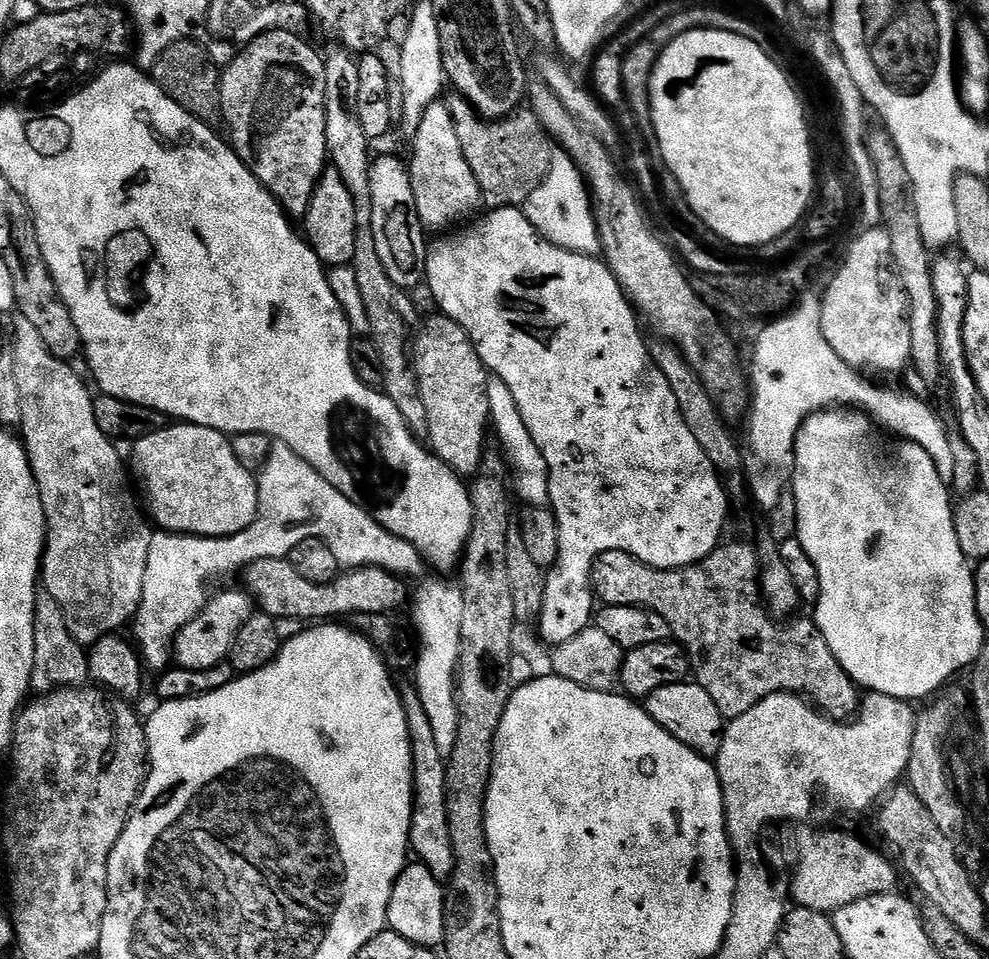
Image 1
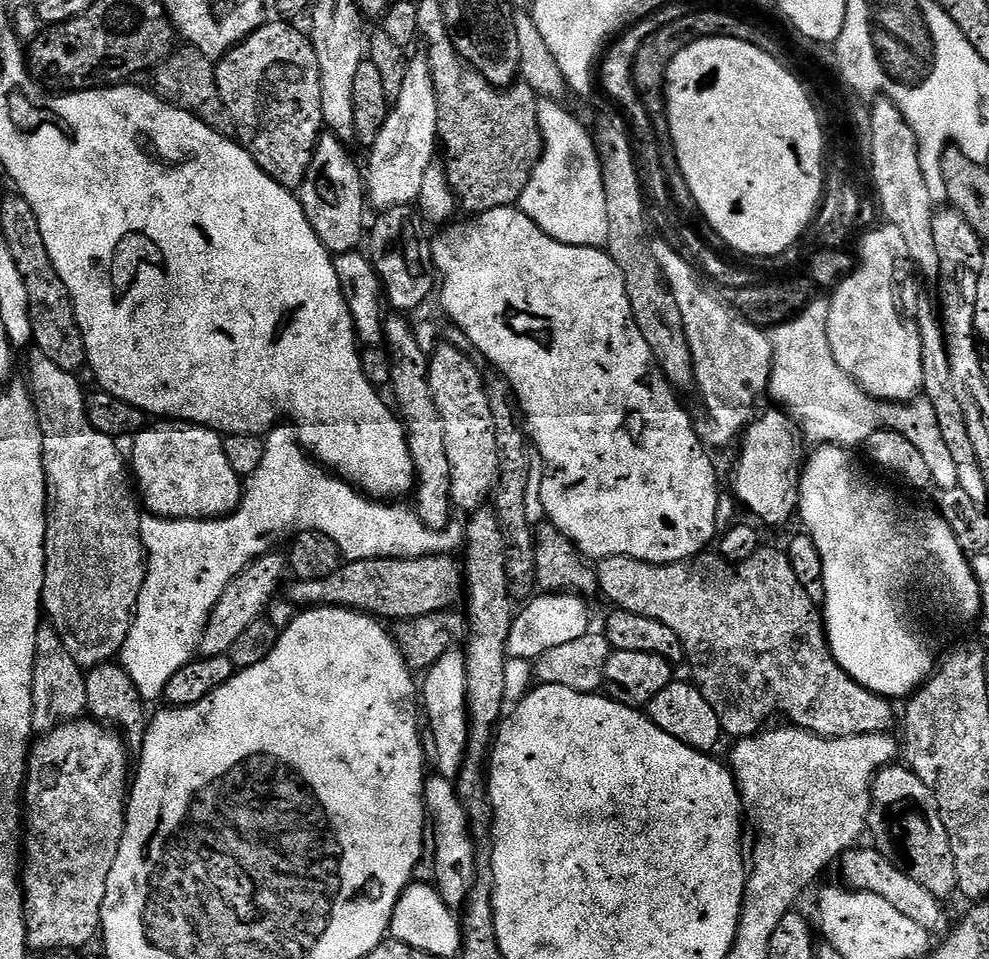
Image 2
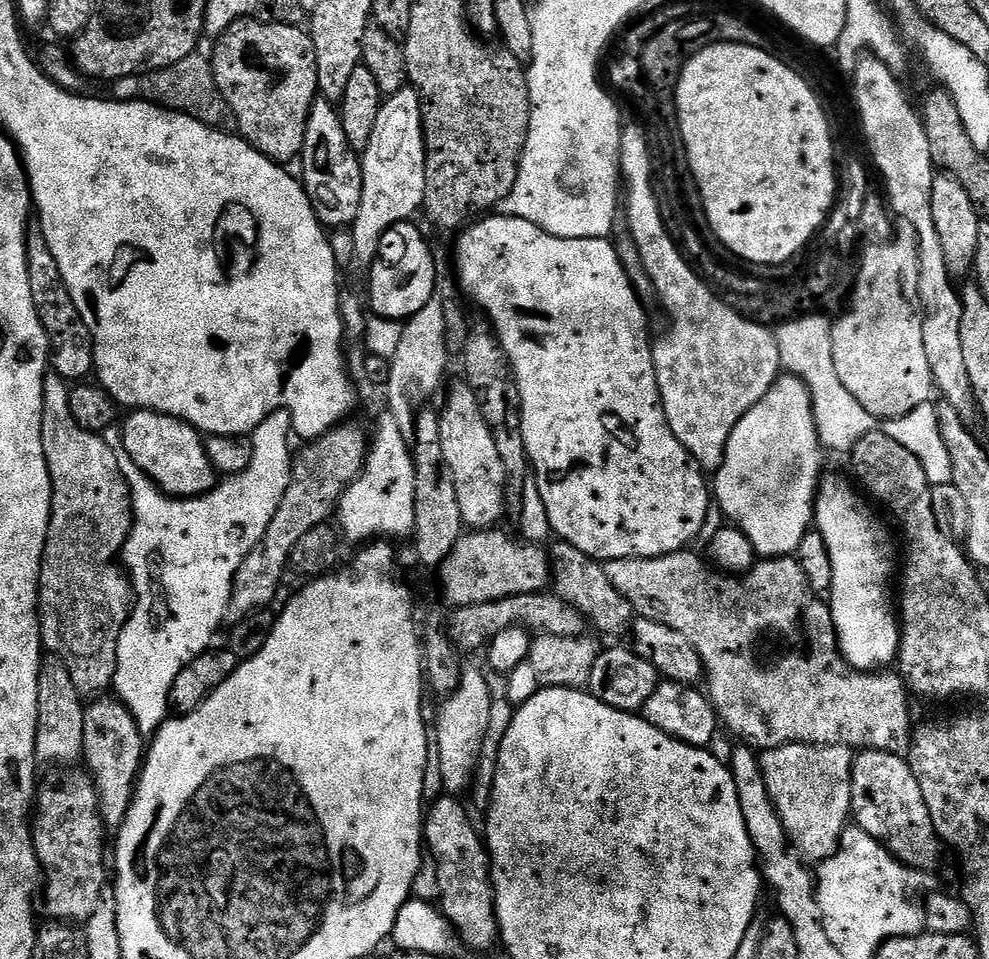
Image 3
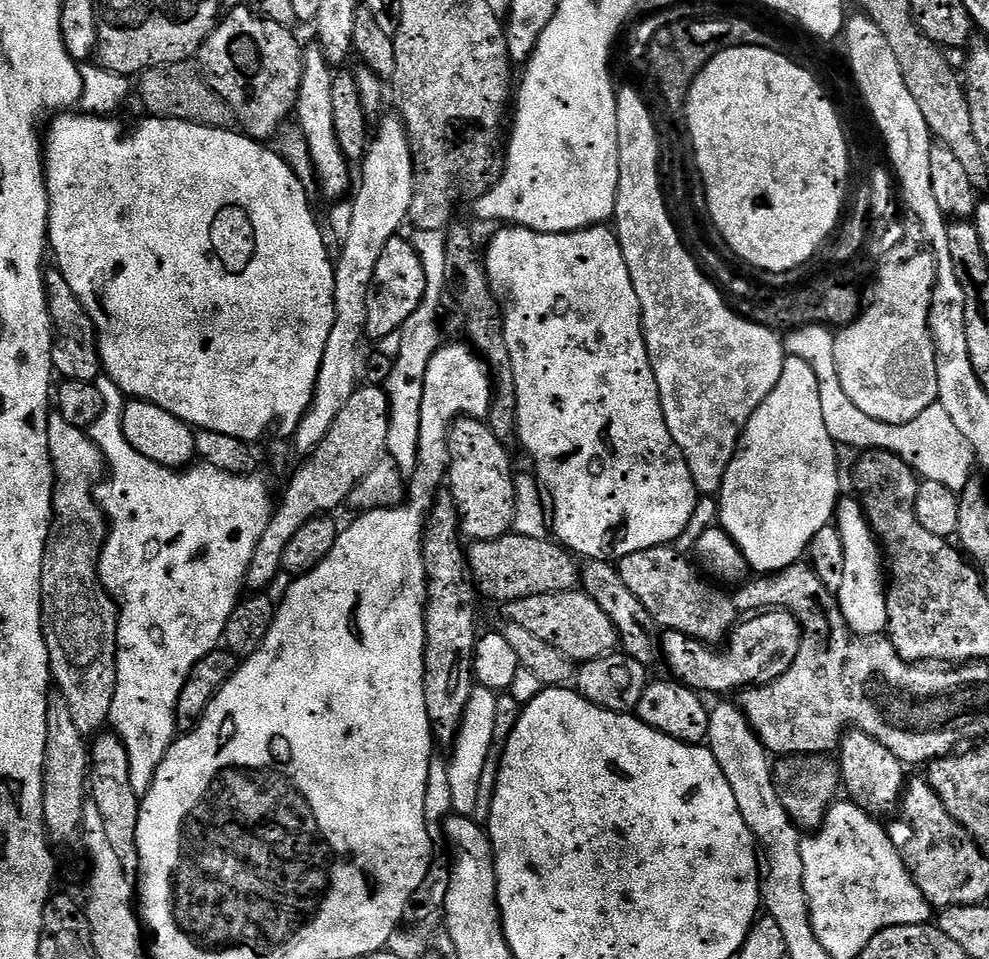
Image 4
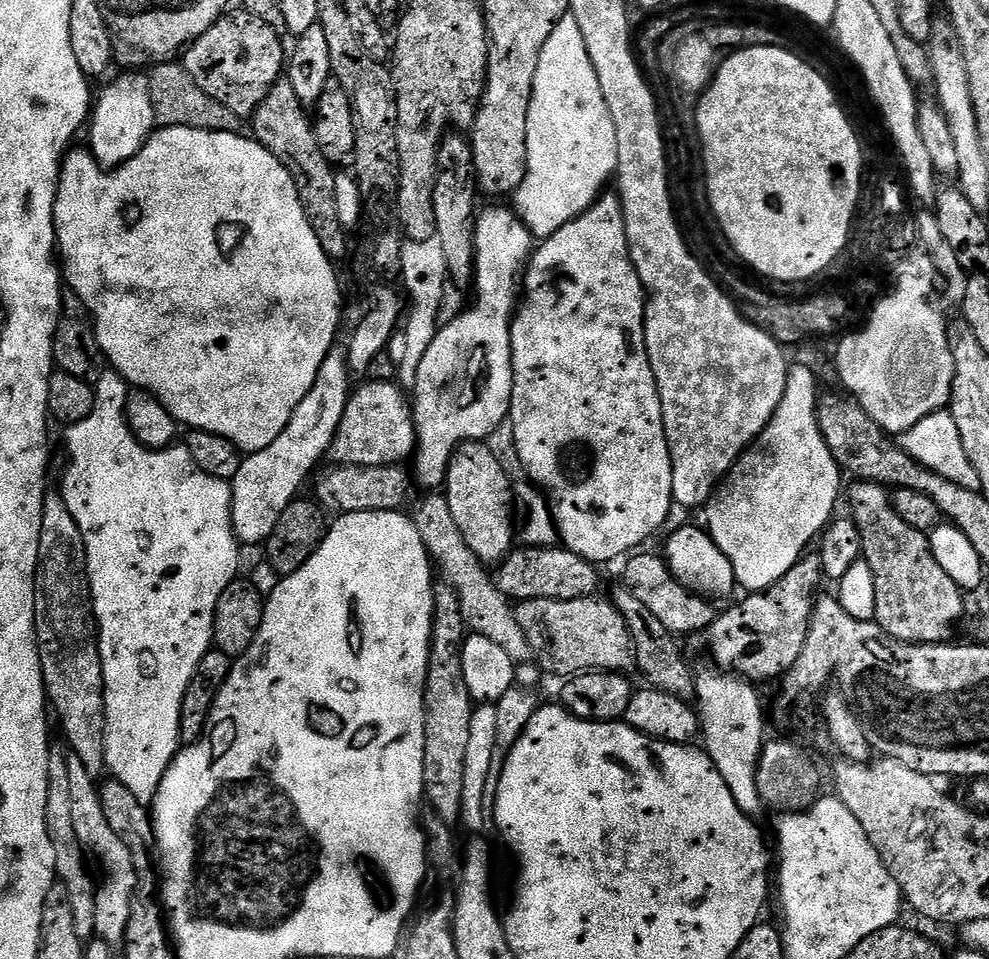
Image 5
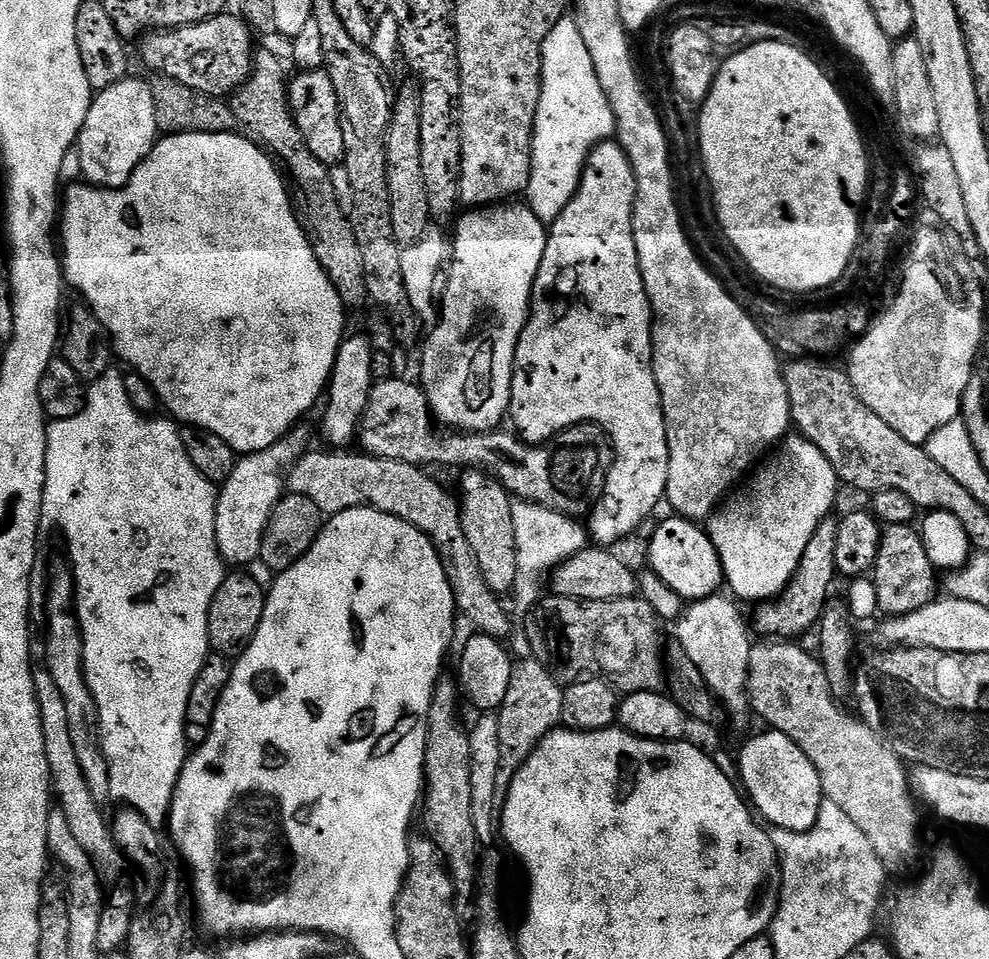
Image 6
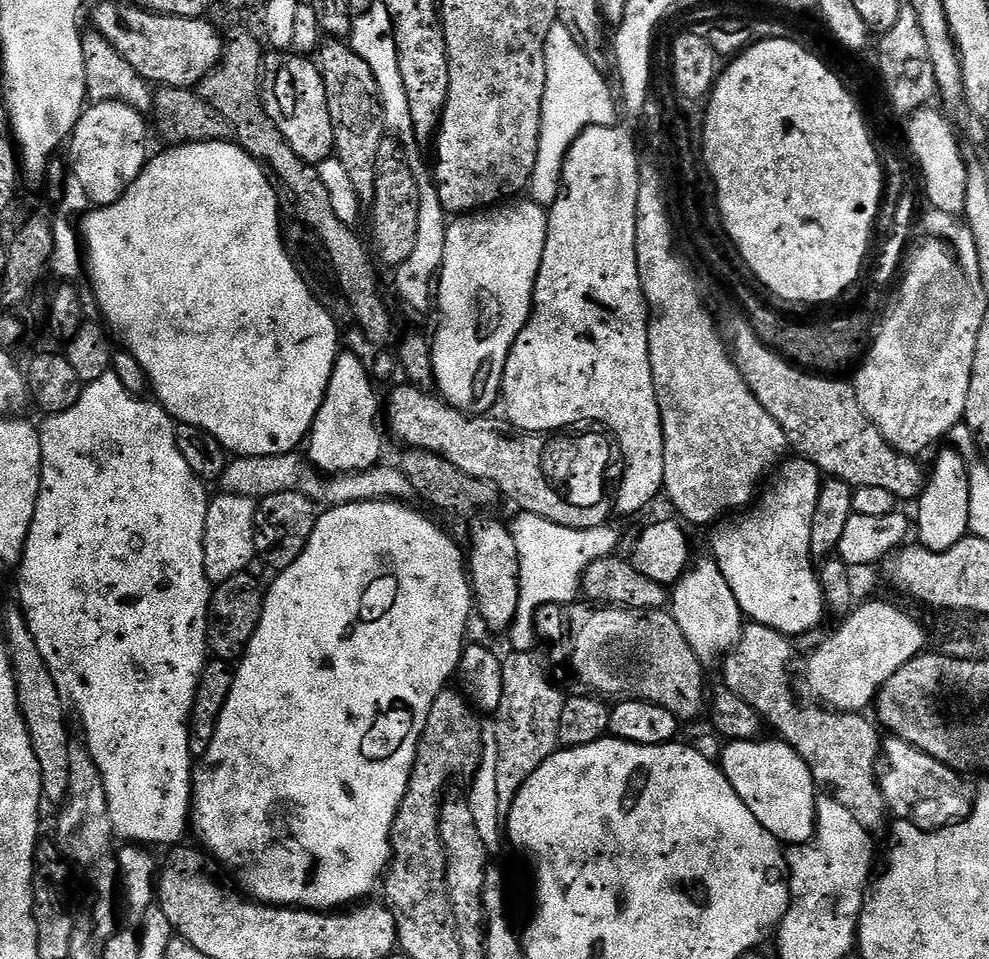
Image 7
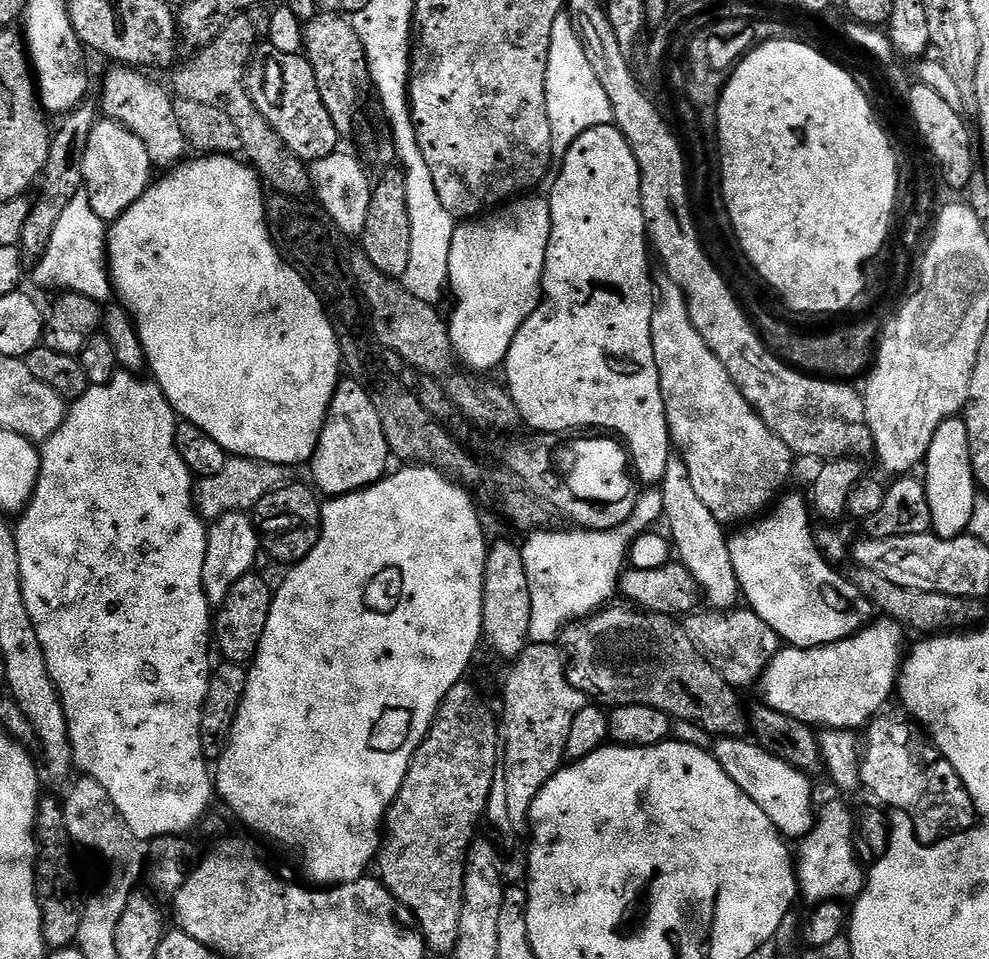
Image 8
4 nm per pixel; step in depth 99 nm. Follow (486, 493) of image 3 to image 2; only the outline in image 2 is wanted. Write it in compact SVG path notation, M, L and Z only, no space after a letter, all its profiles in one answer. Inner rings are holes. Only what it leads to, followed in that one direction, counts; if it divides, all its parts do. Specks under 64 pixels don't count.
M441 347L429 359L428 382L451 474L451 501L466 514L482 508L493 493L498 456L484 377L458 350Z

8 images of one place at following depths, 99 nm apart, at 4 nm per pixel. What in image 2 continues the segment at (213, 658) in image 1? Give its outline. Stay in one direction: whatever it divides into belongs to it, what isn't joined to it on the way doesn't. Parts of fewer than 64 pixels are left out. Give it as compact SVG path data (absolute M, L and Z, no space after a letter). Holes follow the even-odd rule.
M273 550L258 557L245 566L239 574L232 579L230 586L222 594L222 598L208 614L208 621L204 626L204 633L200 636L198 649L200 656L227 656L228 651L234 646L235 640L241 636L250 622L261 619L269 601L277 595L276 590L285 583L286 560L279 551Z

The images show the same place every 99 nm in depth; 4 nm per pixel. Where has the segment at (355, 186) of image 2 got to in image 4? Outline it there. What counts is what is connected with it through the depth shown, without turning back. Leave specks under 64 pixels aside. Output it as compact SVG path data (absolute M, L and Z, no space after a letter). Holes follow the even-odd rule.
M319 46L304 48L302 82L298 86L294 120L306 138L306 146L310 148L318 192L329 202L343 201L353 187L354 172L348 169L351 168L350 161L342 154L342 146L338 146L338 134L334 134L334 68Z

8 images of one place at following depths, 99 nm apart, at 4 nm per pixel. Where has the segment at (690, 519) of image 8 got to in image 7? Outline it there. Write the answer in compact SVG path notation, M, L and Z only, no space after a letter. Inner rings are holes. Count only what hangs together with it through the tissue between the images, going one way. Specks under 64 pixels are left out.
M712 558L696 560L688 572L676 581L670 594L670 611L678 626L682 626L682 632L698 658L705 662L711 662L715 656L727 656L740 641L746 623L744 611L740 609L730 582L724 577L719 563Z

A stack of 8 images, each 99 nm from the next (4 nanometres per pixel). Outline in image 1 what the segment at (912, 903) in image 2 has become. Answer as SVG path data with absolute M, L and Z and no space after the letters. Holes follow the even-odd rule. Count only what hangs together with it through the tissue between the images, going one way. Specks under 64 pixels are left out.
M808 826L789 827L792 829L784 836L784 852L792 867L790 896L799 907L835 914L842 906L850 906L850 902L897 891L898 868L891 859L888 861L856 836L847 836L844 832L815 832L804 827Z

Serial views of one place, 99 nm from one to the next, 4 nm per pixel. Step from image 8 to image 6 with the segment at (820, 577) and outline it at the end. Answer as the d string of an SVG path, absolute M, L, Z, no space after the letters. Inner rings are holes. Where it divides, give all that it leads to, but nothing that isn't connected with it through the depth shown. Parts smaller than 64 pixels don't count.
M792 434L775 449L775 452L776 456L769 455L751 473L747 481L748 489L745 492L737 491L706 521L707 534L717 548L724 567L727 587L732 587L741 601L768 602L784 592L799 570L800 559L806 554L806 542L810 542L814 530L818 530L820 521L829 519L831 512L828 511L836 504L836 471L834 466L830 466L826 454L822 454L822 450L814 446L814 442L810 442L805 436Z

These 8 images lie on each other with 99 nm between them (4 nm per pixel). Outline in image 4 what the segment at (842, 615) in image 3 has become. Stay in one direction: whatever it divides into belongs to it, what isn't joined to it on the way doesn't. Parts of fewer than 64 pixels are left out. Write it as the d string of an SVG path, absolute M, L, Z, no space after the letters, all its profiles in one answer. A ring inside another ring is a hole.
M844 498L837 503L834 523L842 534L842 546L846 550L846 574L842 577L842 590L838 593L844 621L861 638L879 637L888 626L886 560L881 545L856 498Z

